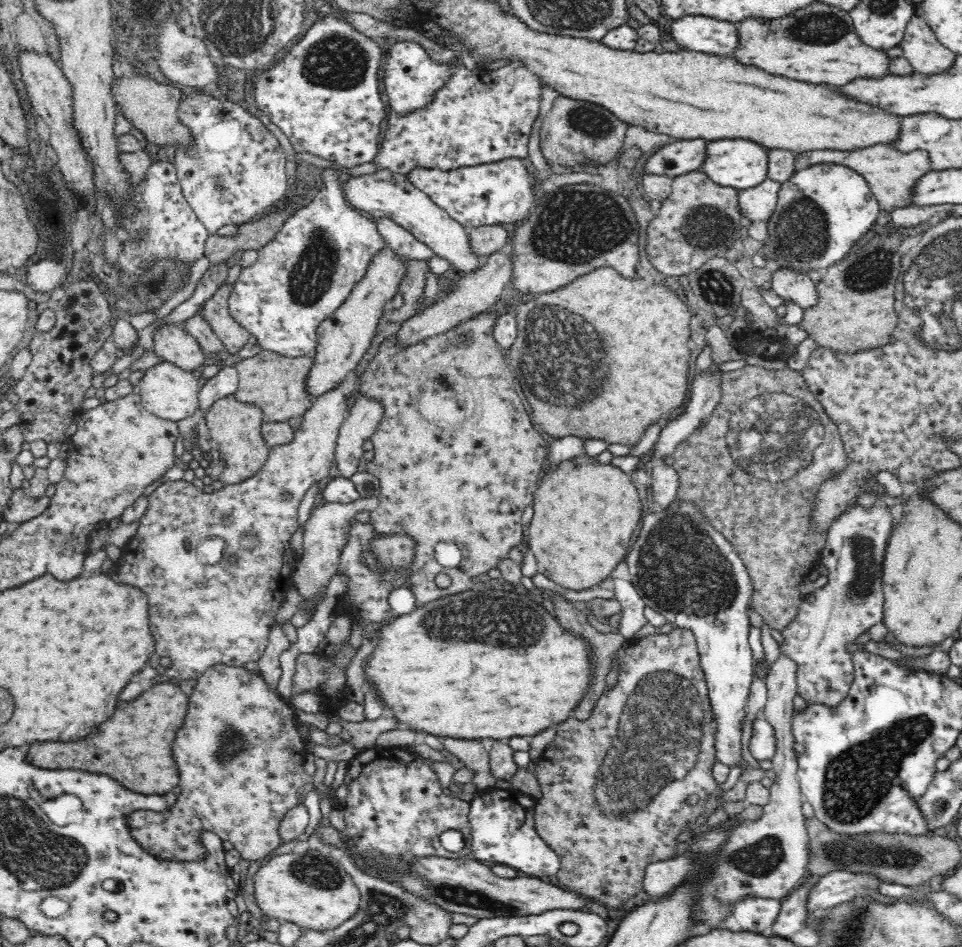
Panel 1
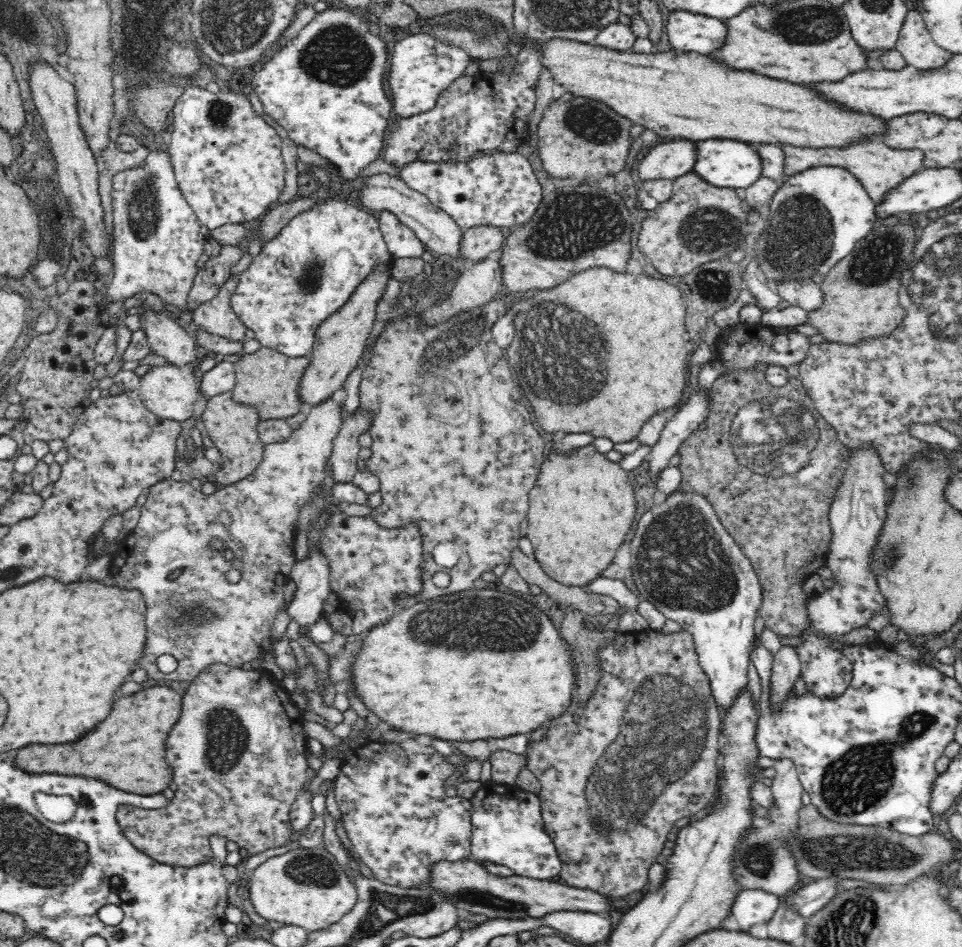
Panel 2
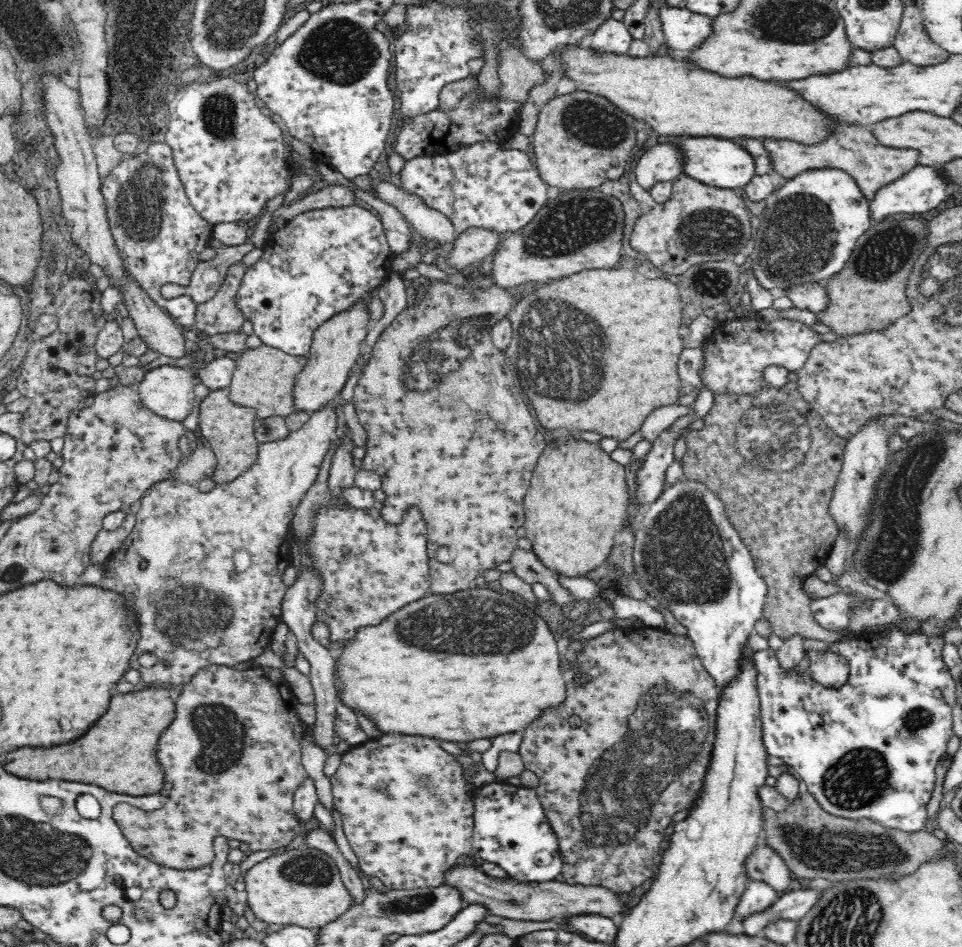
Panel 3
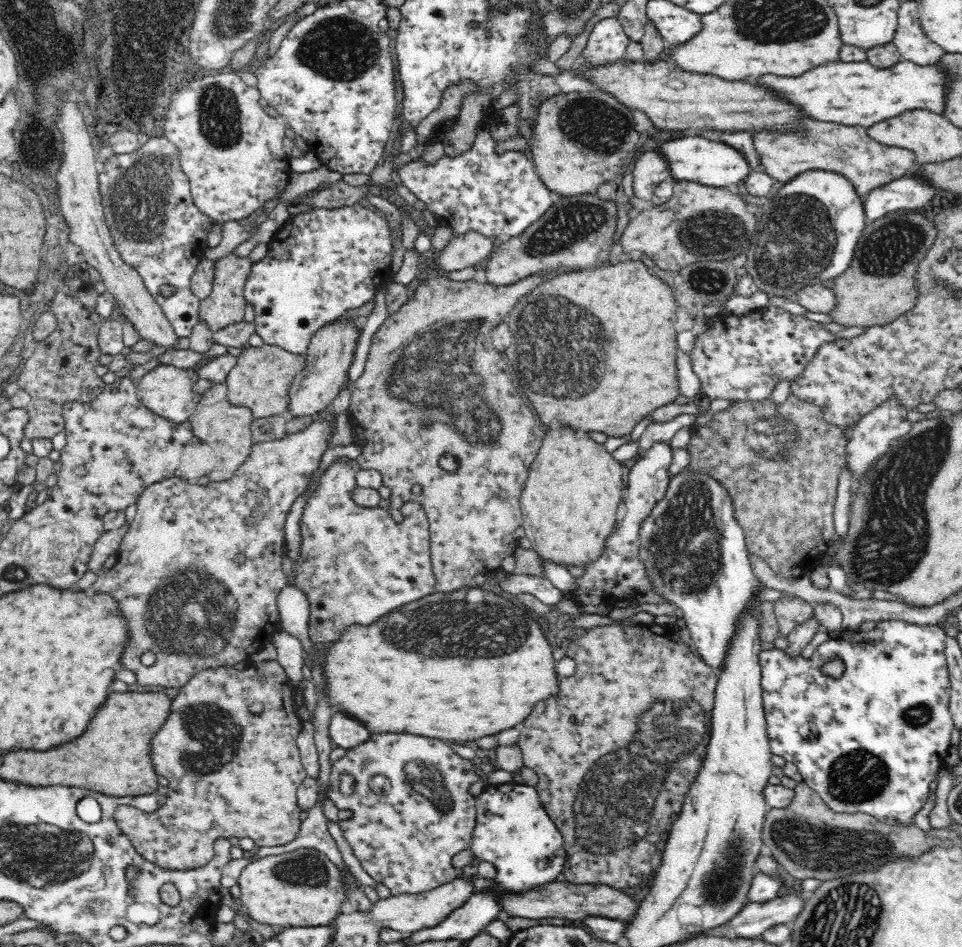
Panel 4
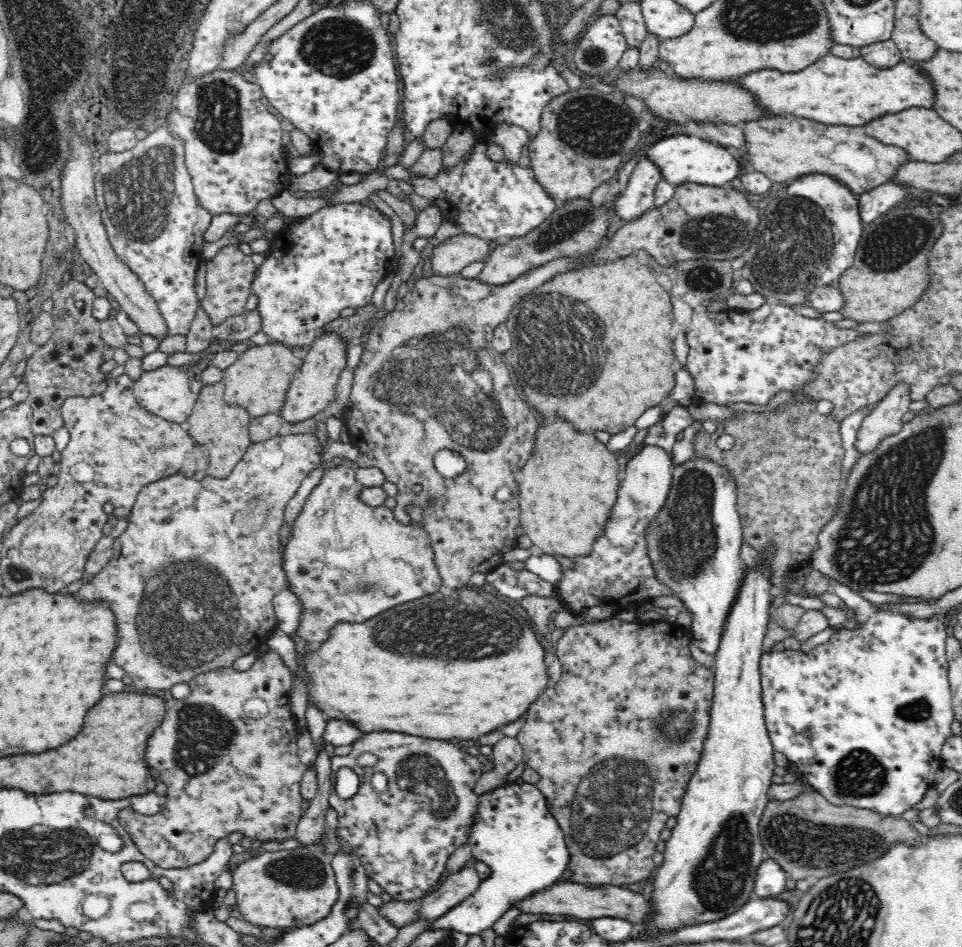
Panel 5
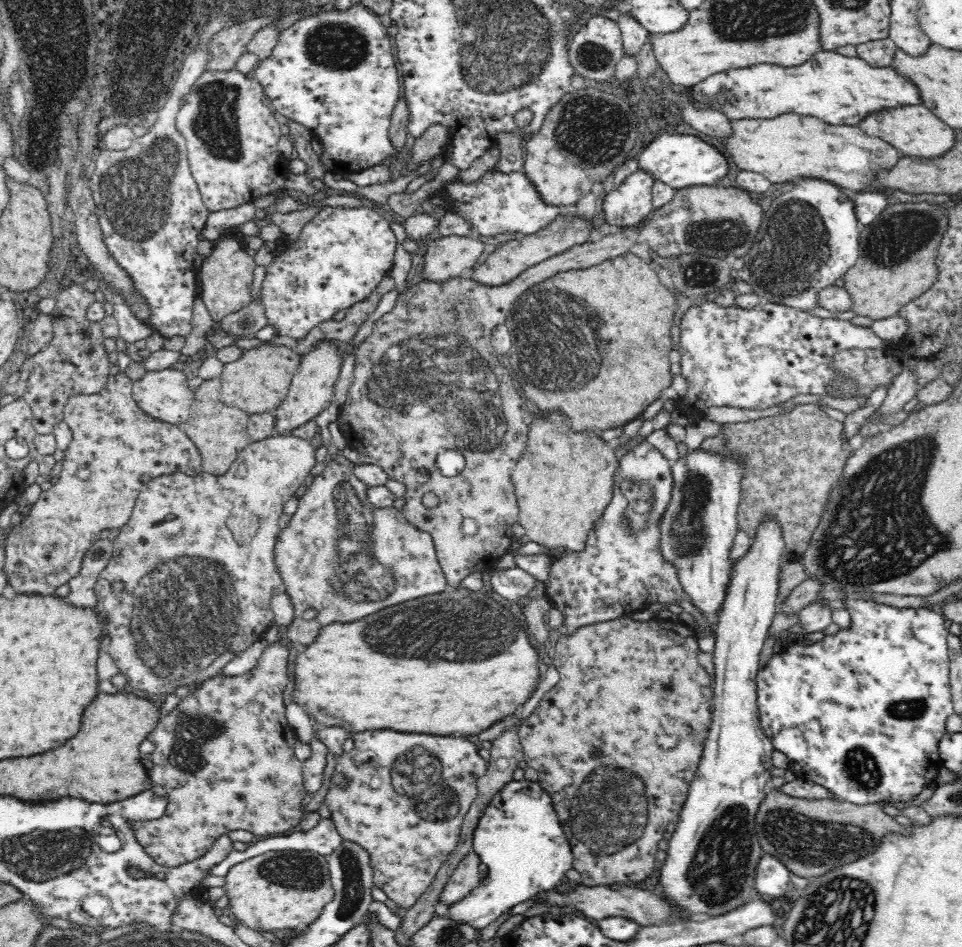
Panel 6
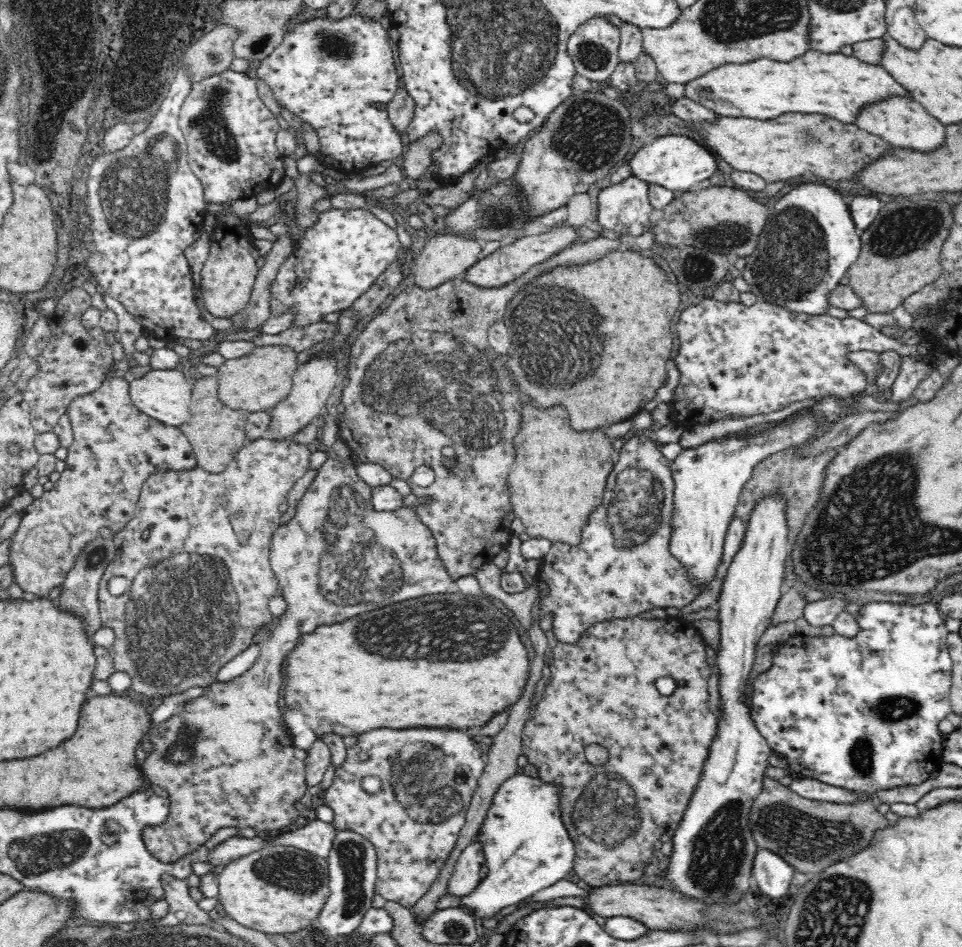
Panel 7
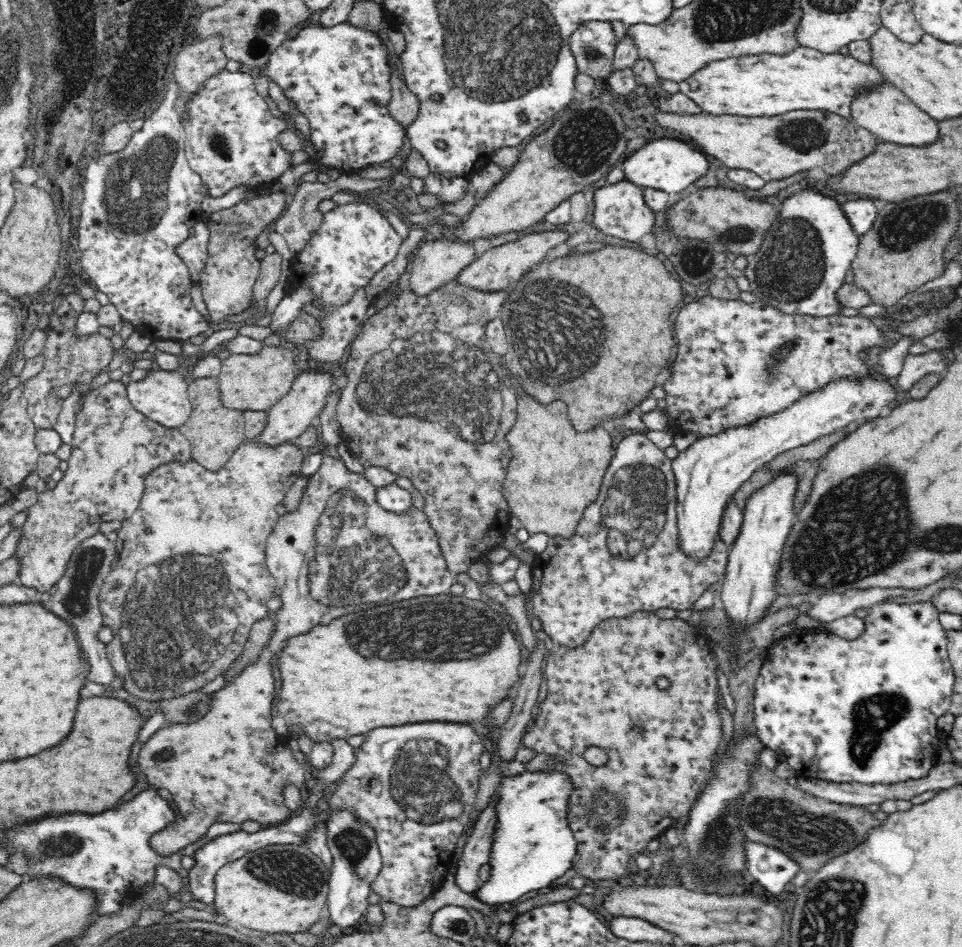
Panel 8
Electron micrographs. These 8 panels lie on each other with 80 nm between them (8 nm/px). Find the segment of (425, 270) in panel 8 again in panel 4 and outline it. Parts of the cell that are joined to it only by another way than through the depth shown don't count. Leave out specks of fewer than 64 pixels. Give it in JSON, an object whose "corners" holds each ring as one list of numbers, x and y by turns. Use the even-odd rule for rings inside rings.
{"corners":[[470,230,463,235,452,237,436,258,444,273,474,267,482,258,490,256,495,248,492,238,486,238]]}

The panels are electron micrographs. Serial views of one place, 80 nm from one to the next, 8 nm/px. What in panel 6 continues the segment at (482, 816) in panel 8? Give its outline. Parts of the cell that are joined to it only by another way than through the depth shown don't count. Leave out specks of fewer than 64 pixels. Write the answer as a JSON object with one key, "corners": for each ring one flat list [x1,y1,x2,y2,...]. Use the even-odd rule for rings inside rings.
{"corners":[[473,848,470,849,450,875,438,903,450,906,468,896,468,893,472,892,482,880,480,862,480,855]]}

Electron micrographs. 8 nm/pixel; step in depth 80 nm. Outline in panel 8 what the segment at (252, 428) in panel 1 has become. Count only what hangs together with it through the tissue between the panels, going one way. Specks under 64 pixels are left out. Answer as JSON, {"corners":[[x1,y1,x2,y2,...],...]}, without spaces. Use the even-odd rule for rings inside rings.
{"corners":[[194,378,187,388,192,412,179,431,189,442,190,458,212,472,220,470,231,454,244,440,244,419,242,411,226,408,221,399,217,378]]}

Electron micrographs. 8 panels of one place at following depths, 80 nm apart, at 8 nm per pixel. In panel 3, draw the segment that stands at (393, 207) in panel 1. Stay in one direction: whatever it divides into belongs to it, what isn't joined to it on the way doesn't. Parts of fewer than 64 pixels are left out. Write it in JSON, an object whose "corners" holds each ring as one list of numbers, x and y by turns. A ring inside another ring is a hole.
{"corners":[[386,180,378,182,372,192,398,208,422,241,448,241,452,244,456,238,457,234,453,230,452,223,437,210,426,206,419,196,414,196]]}

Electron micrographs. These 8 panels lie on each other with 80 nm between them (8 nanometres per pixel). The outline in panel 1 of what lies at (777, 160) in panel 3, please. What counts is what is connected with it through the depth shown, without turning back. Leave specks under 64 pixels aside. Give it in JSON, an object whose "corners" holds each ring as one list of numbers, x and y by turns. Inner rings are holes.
{"corners":[[876,144,876,146,868,146,868,148,860,148,860,150,852,150,852,152,838,152,838,150,820,150,820,152,798,152,796,154,796,162,802,160,806,164,840,164,840,166,848,166,854,172,865,180,872,196,878,201,879,207,883,211,892,212,896,208,908,208,909,194,911,186,919,180,925,172,928,172,929,155,924,150,916,150,913,152,901,152,886,144]]}

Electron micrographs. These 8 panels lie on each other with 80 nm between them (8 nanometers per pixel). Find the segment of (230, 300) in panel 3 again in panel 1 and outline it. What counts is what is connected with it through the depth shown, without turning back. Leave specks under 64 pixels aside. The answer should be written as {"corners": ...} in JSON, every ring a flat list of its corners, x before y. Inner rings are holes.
{"corners":[[224,284,206,301,197,312,197,316,222,339,230,354,236,354,248,343,250,334,244,325,238,323,230,312,228,300,234,290,234,284]]}

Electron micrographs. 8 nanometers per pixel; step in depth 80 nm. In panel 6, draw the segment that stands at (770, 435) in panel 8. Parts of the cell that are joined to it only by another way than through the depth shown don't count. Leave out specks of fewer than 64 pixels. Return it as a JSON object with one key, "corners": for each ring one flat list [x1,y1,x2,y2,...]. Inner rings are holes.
{"corners":[[696,449,688,450,678,459,676,459,671,465,671,473,673,474,673,490,666,514,664,518,660,520,660,543,662,543,662,555,667,560,673,562,676,566,677,572,679,573,680,583,686,590,686,593,691,597,693,605,699,609,703,615,717,616,720,612,720,605,724,601,725,589,728,588,728,580,730,572,732,572,733,563,728,561,728,553,730,545,732,544,732,537,734,536,737,526,737,508,739,507,741,500,741,484,744,480,744,474,747,472,748,456,744,455,743,452,734,453,723,453,722,451,712,451,711,449]]}

